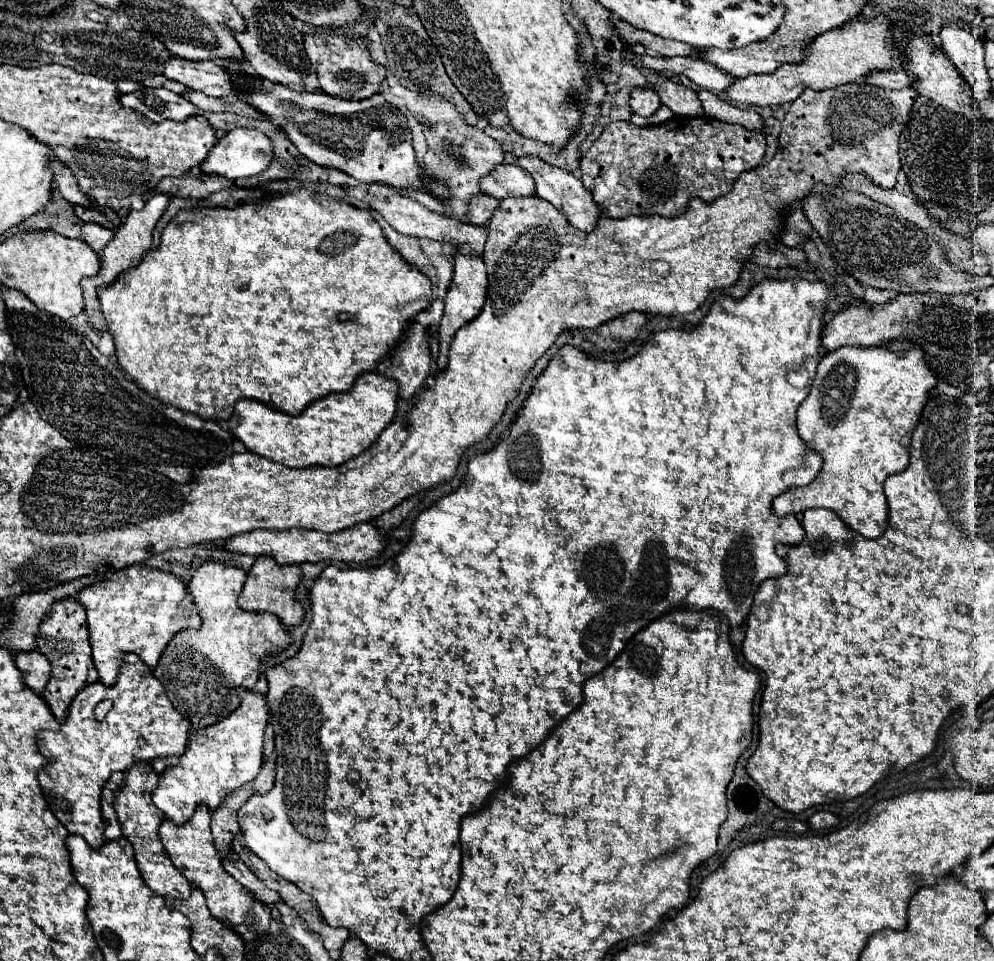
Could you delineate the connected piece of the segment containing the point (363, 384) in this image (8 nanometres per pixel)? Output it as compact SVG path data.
M375 372L361 374L351 390L327 394L311 402L299 416L289 416L257 400L239 400L229 418L229 428L247 450L289 468L337 466L365 452L391 424L397 408L397 382Z

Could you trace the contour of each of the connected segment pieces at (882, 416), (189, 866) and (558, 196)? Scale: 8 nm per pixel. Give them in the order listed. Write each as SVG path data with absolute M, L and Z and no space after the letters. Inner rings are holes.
M885 346L877 348L853 348L829 352L817 366L817 376L811 384L809 396L797 410L797 432L807 448L819 452L823 468L817 478L801 488L777 496L771 504L775 516L797 516L809 508L833 510L851 530L865 538L881 538L887 528L887 498L883 494L883 482L887 476L903 472L909 464L909 442L919 422L929 390L935 386L933 372L921 362L921 350L903 350L891 354Z
M205 804L199 805L193 818L181 826L171 820L163 820L163 824L159 826L159 838L161 838L169 858L173 860L175 868L191 884L195 884L197 888L203 890L207 908L213 918L217 918L231 930L235 930L245 942L257 938L259 934L263 934L269 928L269 922L271 922L269 908L259 898L255 898L249 890L245 890L233 876L229 876L225 872L225 868L221 864L221 856L215 850L211 830L209 830L209 808Z
M525 156L517 162L519 166L523 166L535 180L535 186L537 186L537 196L551 202L577 230L583 230L583 232L591 232L595 226L597 226L597 220L603 216L603 210L599 204L595 204L593 196L589 190L585 190L585 186L581 186L581 180L577 176L573 176L571 172L567 170L561 170L561 168L555 168L535 156Z

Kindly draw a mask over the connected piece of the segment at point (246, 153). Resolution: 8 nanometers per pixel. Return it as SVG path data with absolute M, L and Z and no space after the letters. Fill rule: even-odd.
M235 128L227 132L209 152L205 162L201 162L201 172L203 174L221 174L225 178L245 178L245 176L255 176L261 174L273 158L271 152L271 142L265 138L263 132L253 130L253 128Z

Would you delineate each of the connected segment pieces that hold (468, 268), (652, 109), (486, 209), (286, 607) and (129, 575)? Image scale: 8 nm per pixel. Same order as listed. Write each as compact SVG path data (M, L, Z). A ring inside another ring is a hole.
M455 256L455 270L453 270L453 280L451 286L447 290L445 296L445 312L441 318L441 326L439 326L439 358L437 358L437 370L431 372L431 376L439 374L445 370L447 366L447 350L451 346L451 340L455 336L455 332L459 328L463 328L465 324L469 324L471 320L477 318L477 314L481 312L483 304L485 304L485 296L487 296L487 272L485 272L485 264L483 258L469 258L469 256Z
M635 88L629 98L629 106L637 116L651 116L659 110L661 100L653 88Z
M479 194L477 198L473 198L473 202L469 202L469 218L471 218L471 224L487 224L489 218L493 216L493 212L497 210L499 206L499 200L495 200L493 196L485 196L485 194Z
M259 556L247 576L247 582L243 586L239 606L243 610L255 610L255 612L273 612L281 618L285 626L299 626L305 618L305 612L301 604L295 600L295 590L301 582L301 568L299 566L279 566L271 556Z
M133 564L117 570L115 578L105 578L97 584L85 586L77 594L77 600L87 610L93 662L103 684L113 684L117 680L127 652L137 654L145 664L149 664L149 668L155 668L161 652L179 630L201 626L193 596L189 594L191 592L183 580L147 564Z

